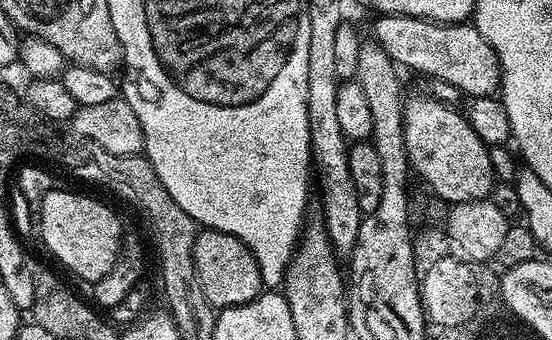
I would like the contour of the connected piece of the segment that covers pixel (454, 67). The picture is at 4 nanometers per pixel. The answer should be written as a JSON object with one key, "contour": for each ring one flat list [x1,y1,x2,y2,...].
{"contour":[[414,16,376,17,372,39,402,69,422,72,425,78,441,79,457,87,466,97,492,96,501,87,501,67,497,55,472,23,436,24]]}

